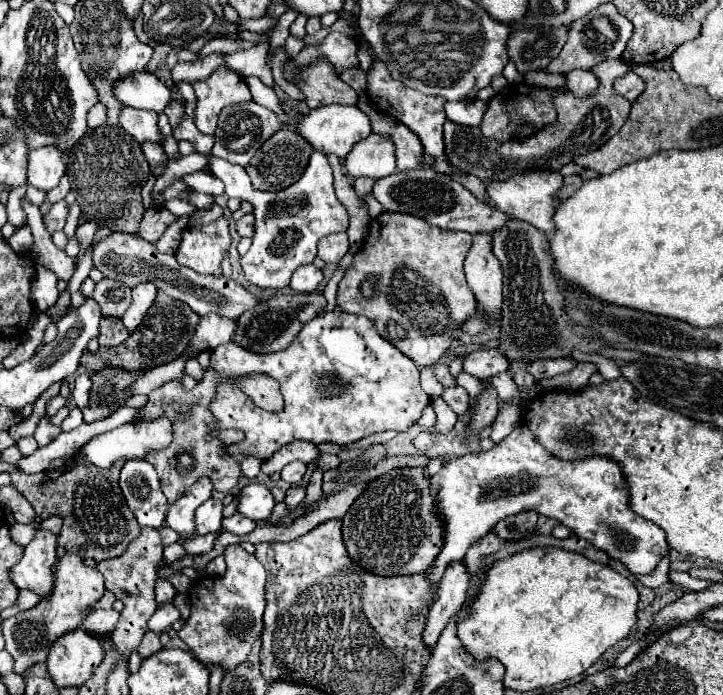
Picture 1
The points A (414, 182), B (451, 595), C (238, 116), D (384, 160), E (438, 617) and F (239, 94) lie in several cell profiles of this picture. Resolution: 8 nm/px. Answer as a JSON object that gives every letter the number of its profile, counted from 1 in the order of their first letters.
{"A":1,"B":2,"C":3,"D":4,"E":2,"F":5}

